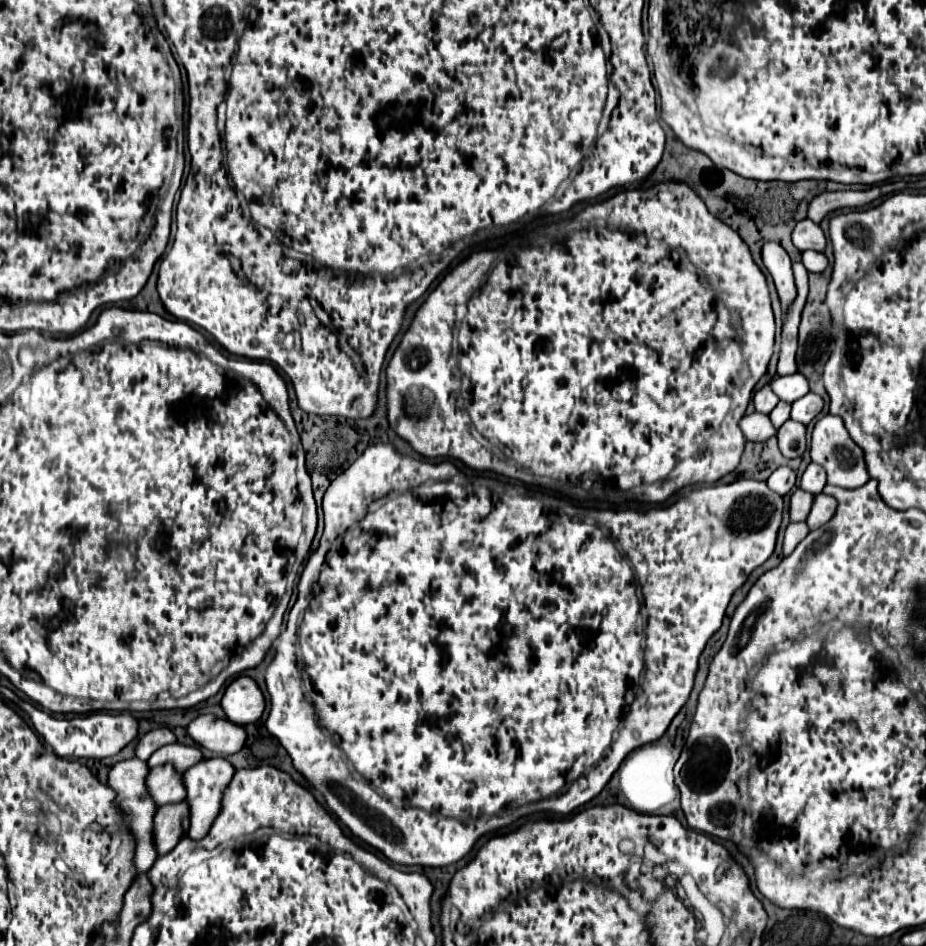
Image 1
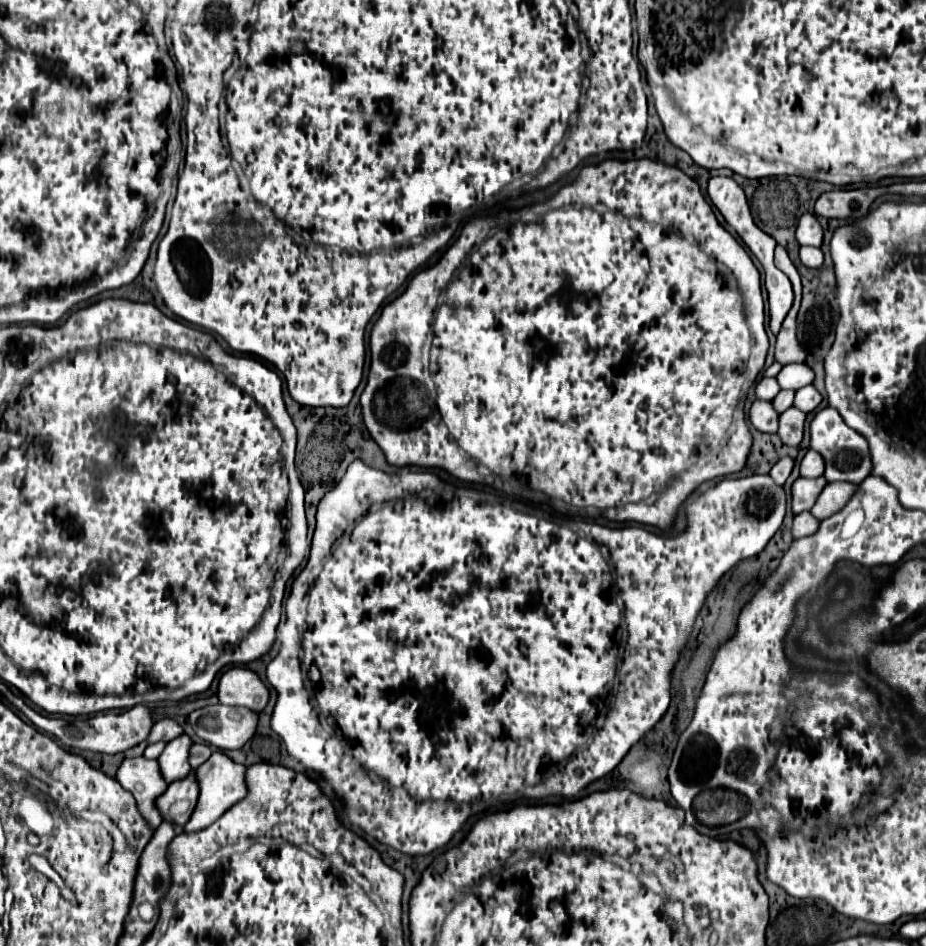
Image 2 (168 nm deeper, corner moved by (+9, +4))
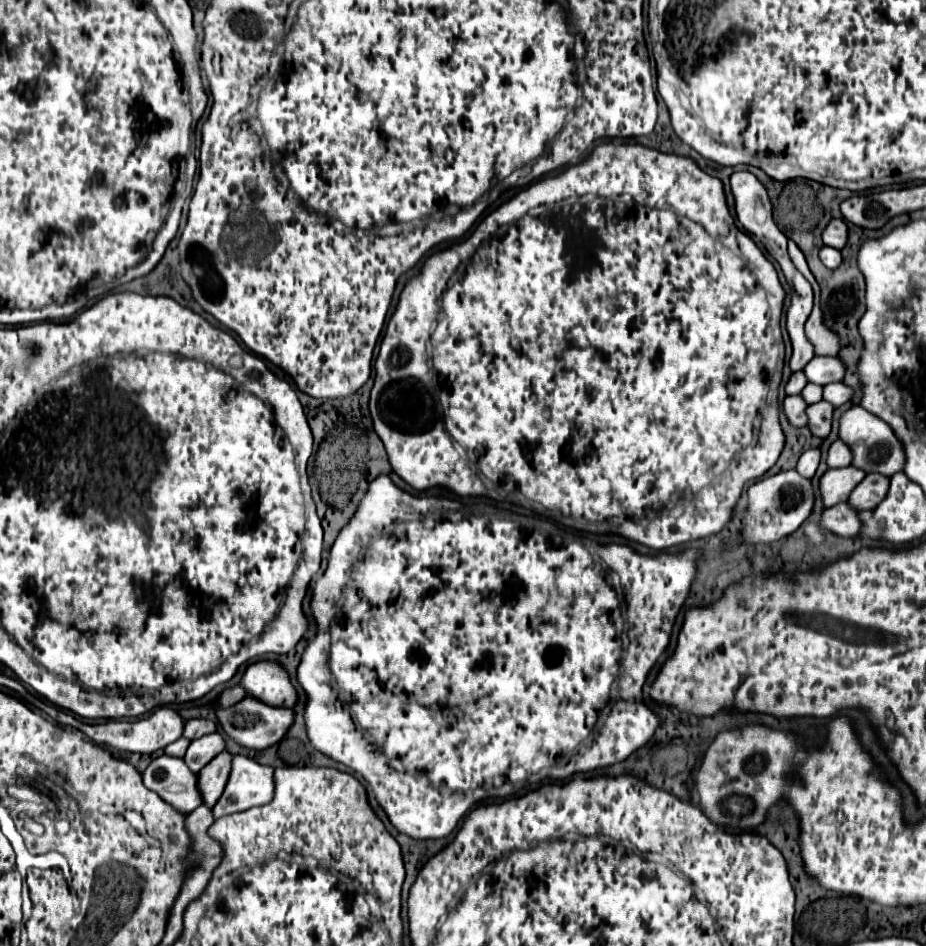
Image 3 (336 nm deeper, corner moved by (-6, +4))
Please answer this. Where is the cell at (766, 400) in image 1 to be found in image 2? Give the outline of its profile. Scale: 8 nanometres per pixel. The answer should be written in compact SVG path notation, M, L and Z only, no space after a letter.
M763 377L763 379L757 383L757 387L755 387L757 399L767 399L767 401L775 399L775 395L777 395L779 391L781 391L781 387L779 387L777 379L767 379L767 377Z

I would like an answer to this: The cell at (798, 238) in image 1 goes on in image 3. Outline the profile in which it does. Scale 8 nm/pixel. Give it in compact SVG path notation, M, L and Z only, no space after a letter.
M832 219L822 231L824 245L834 247L834 249L842 249L846 245L846 239L848 239L848 227L844 219Z

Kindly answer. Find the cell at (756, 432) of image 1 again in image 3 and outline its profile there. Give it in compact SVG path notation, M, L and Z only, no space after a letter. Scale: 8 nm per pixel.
M794 395L794 397L786 397L784 401L782 401L782 409L784 409L784 415L788 417L788 421L790 421L790 425L794 425L794 427L804 427L806 425L806 413L804 413L804 409L806 409L808 405L804 403L804 399L800 397L800 395Z

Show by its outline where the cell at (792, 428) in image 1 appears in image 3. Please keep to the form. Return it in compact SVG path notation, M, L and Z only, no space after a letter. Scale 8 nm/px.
M818 401L814 405L808 405L806 415L808 415L808 429L812 435L820 439L828 437L832 429L832 411L834 407L828 401Z

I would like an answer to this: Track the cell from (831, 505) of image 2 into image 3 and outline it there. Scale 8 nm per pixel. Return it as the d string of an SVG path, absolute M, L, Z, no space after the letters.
M878 473L866 475L864 481L860 485L856 485L856 489L850 493L848 497L848 505L856 511L864 511L864 509L874 509L886 495L888 491L888 477L882 477Z

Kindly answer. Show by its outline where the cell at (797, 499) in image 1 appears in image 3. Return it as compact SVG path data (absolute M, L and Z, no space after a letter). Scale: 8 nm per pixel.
M848 465L842 469L828 469L820 477L820 493L824 507L832 507L848 499L848 493L866 477L864 471Z

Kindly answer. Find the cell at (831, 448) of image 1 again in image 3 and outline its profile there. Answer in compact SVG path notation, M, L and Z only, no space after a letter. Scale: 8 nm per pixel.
M852 407L846 413L842 413L838 437L850 447L852 465L856 469L864 469L864 473L880 473L884 477L892 477L904 467L904 451L900 447L902 443L894 437L892 429L882 419L878 419L862 407Z

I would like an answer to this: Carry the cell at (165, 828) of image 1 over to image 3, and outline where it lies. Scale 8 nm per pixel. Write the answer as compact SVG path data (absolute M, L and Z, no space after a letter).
M222 751L198 773L198 785L200 785L200 795L204 797L202 801L204 805L214 807L214 803L222 795L230 773L230 759L232 755L228 751Z

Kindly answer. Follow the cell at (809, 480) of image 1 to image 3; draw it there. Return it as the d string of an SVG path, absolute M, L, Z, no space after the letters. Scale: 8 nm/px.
M834 441L828 449L828 455L826 455L826 465L830 469L840 469L840 467L846 467L850 465L852 461L852 453L850 449L842 443L842 441Z

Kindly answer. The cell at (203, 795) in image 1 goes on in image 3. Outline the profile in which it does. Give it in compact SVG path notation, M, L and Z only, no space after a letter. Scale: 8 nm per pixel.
M234 755L226 789L212 809L214 819L246 811L252 805L270 803L274 797L272 773L272 767L262 767L250 757Z

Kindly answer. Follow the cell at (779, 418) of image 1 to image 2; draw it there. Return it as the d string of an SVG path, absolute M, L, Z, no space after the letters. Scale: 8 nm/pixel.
M781 391L775 399L773 399L773 405L779 413L787 411L791 405L793 405L793 399L795 399L795 391Z

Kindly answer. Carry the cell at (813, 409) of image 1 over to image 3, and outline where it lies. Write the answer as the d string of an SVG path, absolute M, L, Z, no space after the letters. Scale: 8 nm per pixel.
M840 381L840 383L824 385L824 395L822 395L822 399L828 401L828 403L832 403L834 407L840 407L840 405L846 403L850 397L852 397L852 389L846 387L842 381Z

